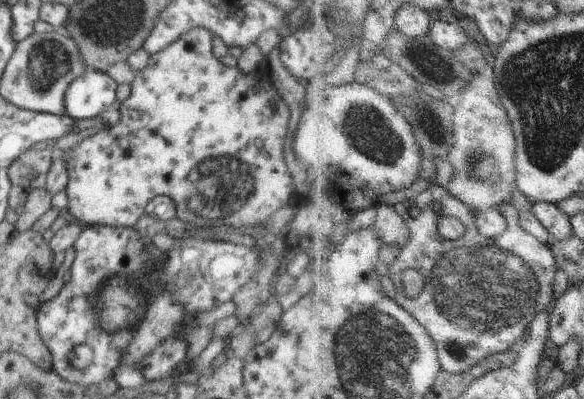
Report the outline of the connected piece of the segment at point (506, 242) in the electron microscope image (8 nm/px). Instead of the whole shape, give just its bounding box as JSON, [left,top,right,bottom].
[390,184,558,374]

